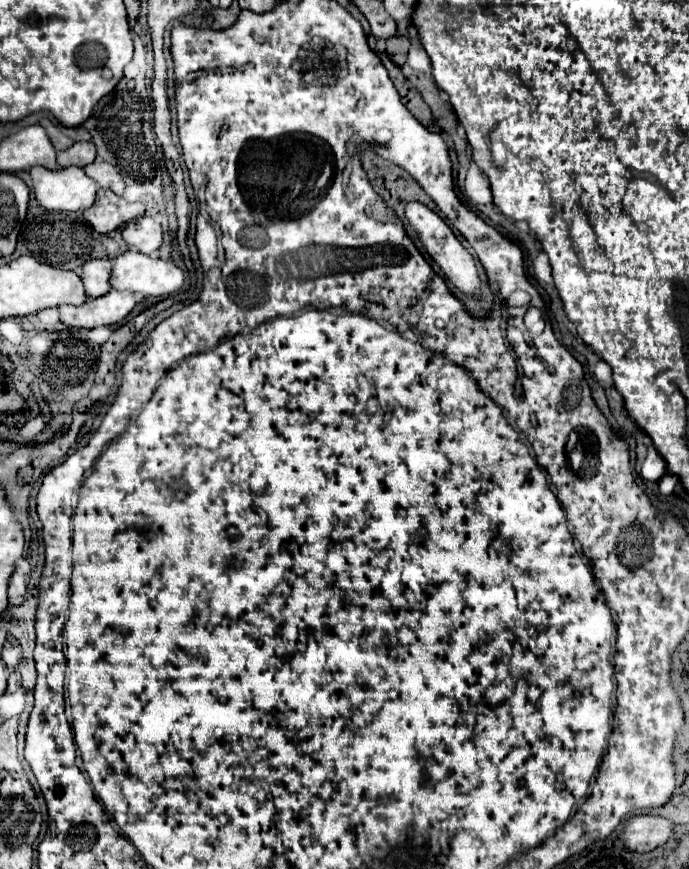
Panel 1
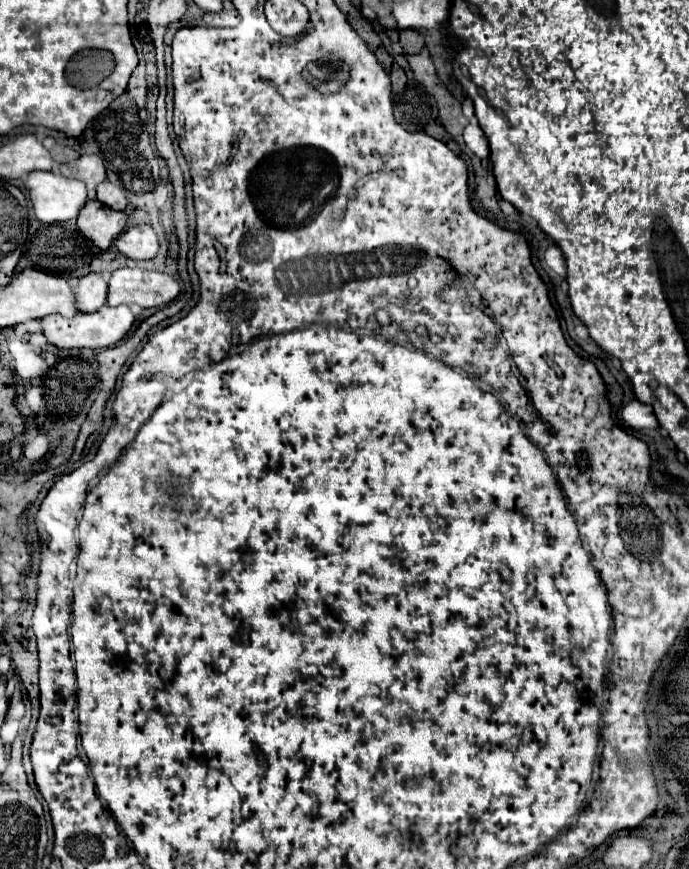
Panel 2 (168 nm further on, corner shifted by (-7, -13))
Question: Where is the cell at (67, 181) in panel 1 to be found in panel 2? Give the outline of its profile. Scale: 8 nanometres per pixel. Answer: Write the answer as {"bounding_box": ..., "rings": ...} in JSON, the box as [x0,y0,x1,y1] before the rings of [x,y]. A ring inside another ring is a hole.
{"bounding_box":[25,173,89,223],"rings":[[[29,173],[25,187],[33,201],[33,211],[43,223],[63,223],[77,219],[89,201],[83,181],[67,179],[61,173]]]}

